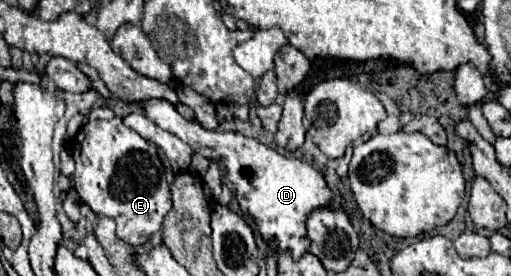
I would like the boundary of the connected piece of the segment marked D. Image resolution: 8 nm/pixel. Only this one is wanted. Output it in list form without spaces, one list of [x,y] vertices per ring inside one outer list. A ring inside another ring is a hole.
[[[150,98],[144,102],[138,102],[138,106],[156,126],[188,142],[194,152],[200,152],[204,158],[222,162],[226,166],[226,174],[236,188],[240,210],[256,222],[264,242],[272,242],[272,238],[276,238],[278,242],[276,256],[280,256],[282,252],[288,252],[294,260],[298,260],[308,252],[310,248],[310,240],[306,232],[308,214],[312,214],[312,210],[318,210],[318,208],[332,208],[334,194],[328,182],[324,180],[322,172],[318,172],[312,164],[304,160],[280,154],[278,150],[254,138],[246,138],[238,132],[204,130],[198,122],[184,120],[176,112],[174,104],[170,104],[168,100]]]

